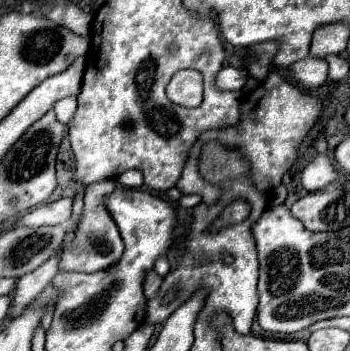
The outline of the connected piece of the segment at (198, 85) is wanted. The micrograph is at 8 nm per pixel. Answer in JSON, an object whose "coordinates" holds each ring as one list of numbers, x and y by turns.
{"coordinates":[[184,69,174,73,166,87,168,99,184,105,184,107,198,107,202,99,202,75,196,69]]}

